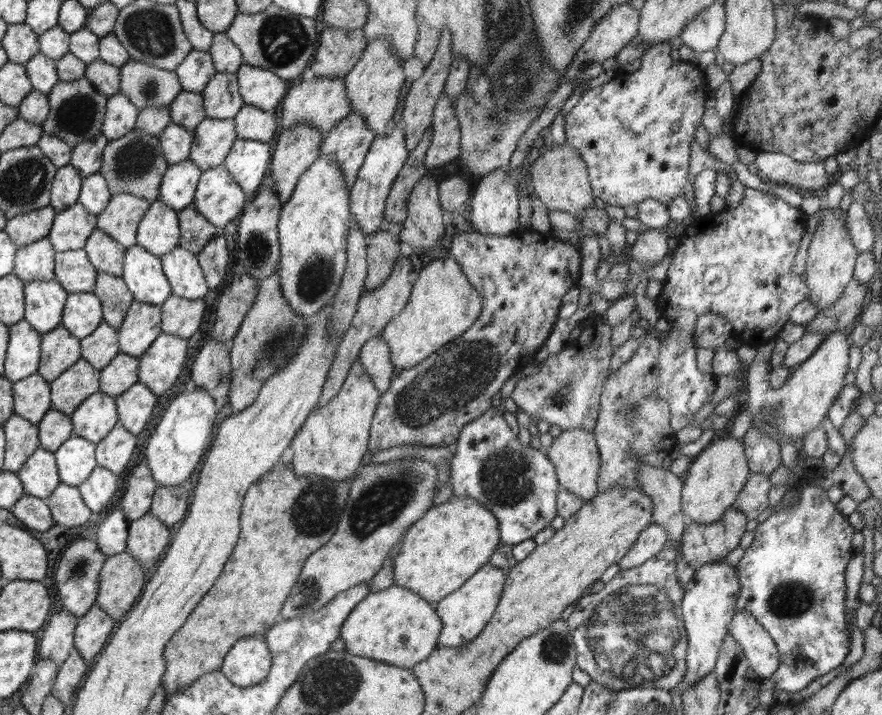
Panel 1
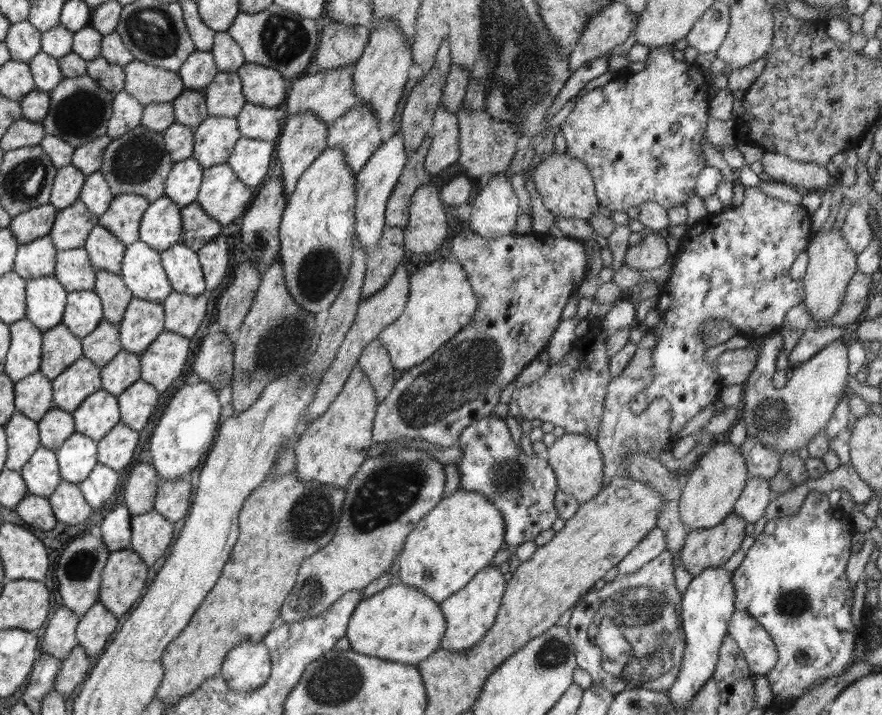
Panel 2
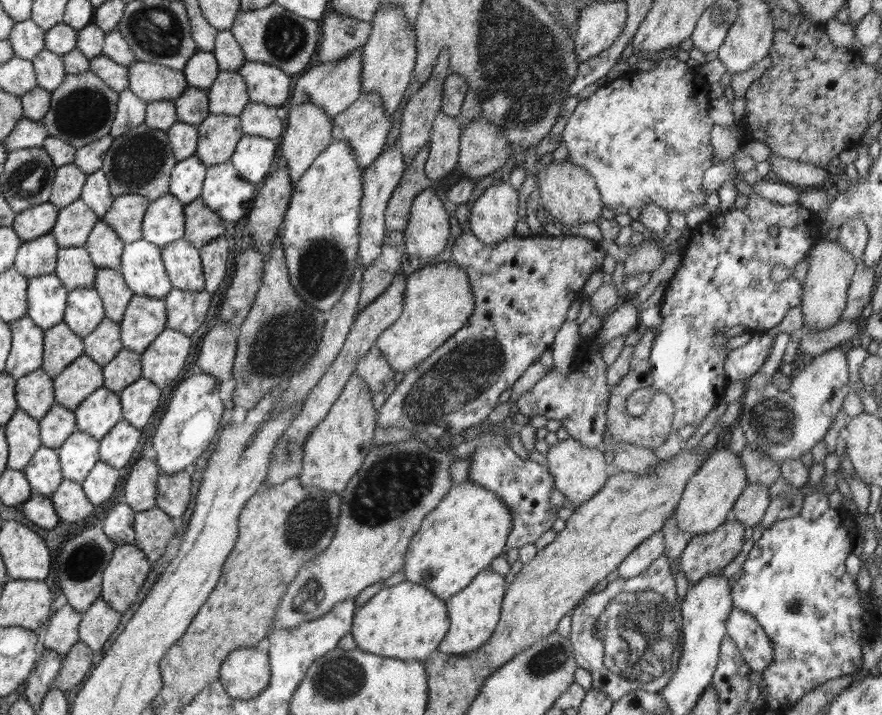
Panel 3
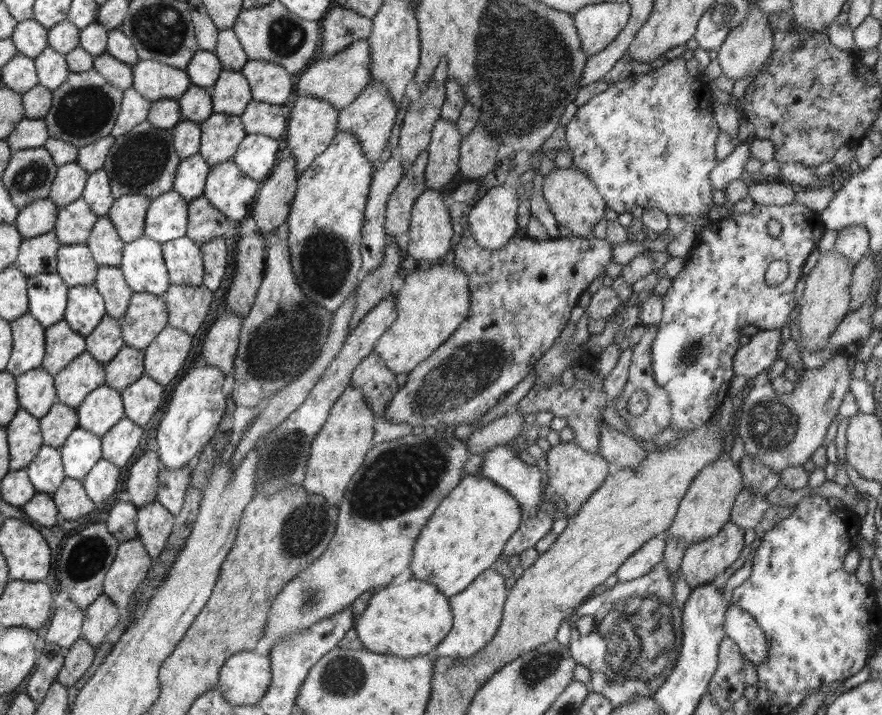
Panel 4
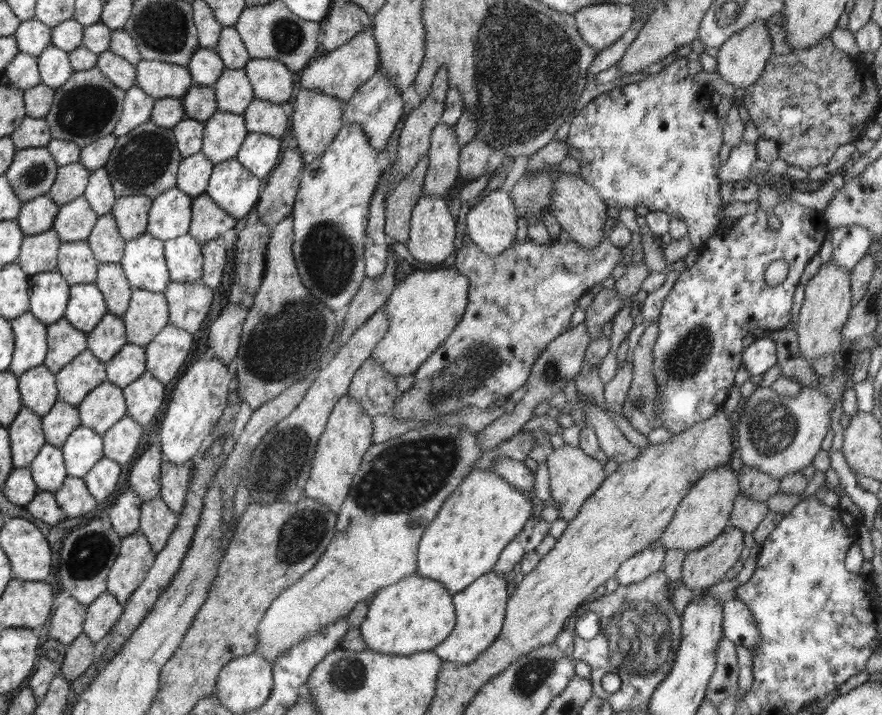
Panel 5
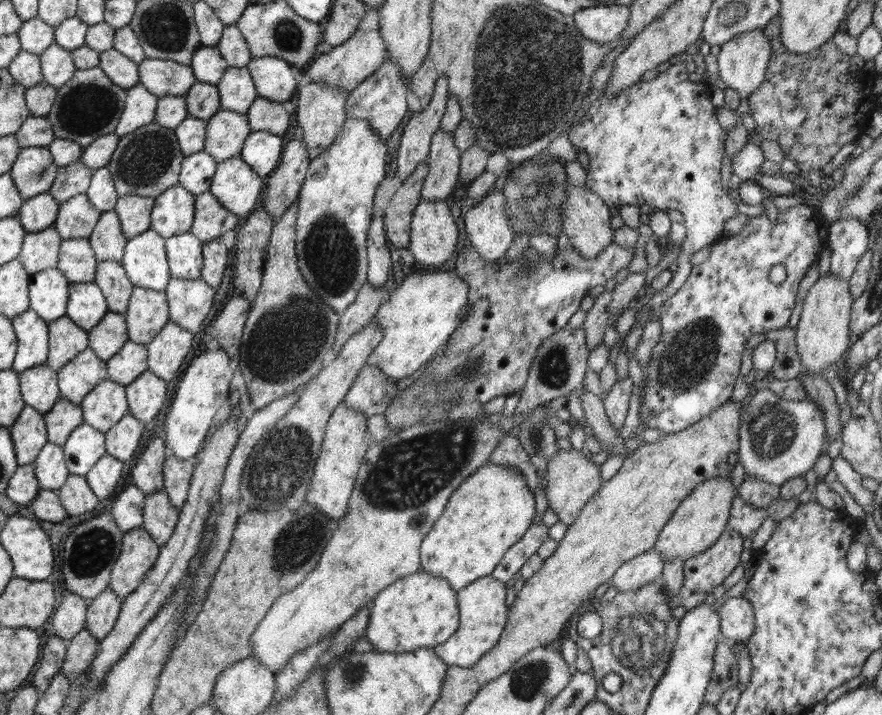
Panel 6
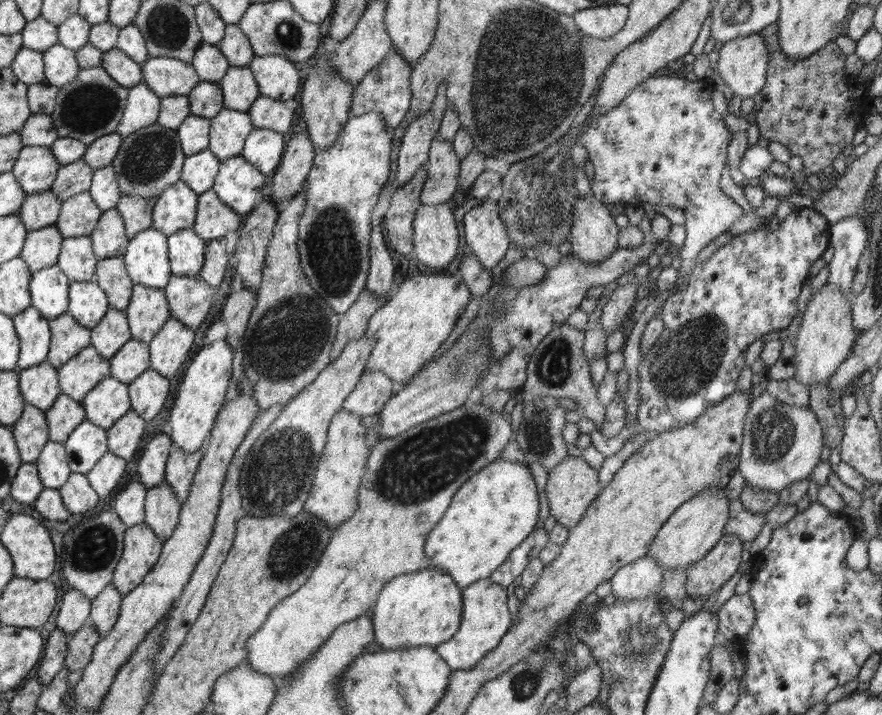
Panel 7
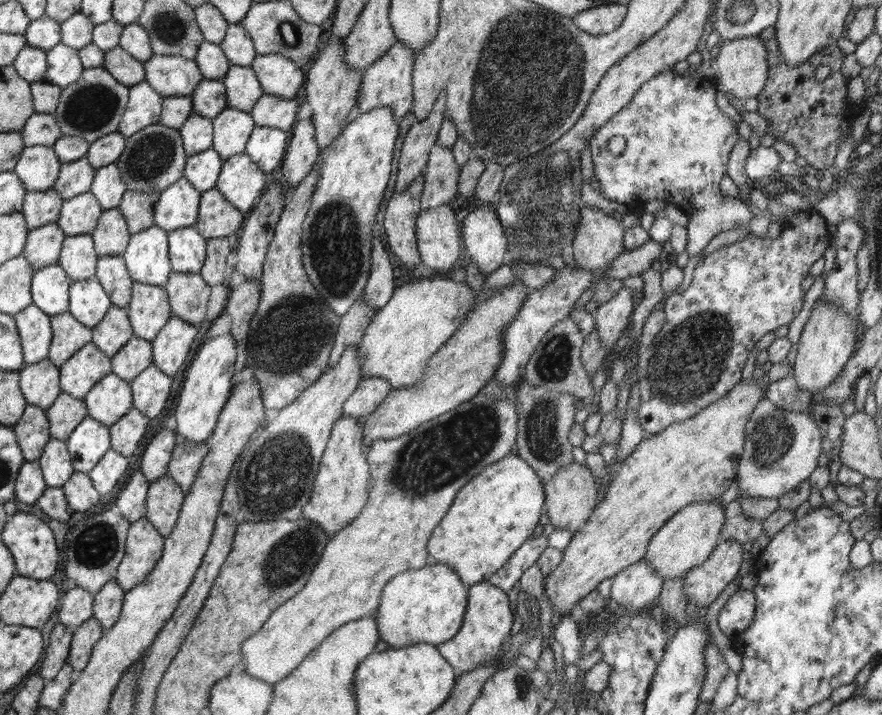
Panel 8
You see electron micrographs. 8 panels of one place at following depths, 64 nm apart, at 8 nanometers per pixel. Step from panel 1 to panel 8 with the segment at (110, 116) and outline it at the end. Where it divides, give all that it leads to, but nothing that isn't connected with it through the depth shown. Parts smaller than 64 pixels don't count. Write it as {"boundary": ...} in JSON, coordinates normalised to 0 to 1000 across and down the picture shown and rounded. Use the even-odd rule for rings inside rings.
{"boundary":[[[168,115],[150,119],[134,185],[145,194],[162,179],[179,172],[184,157],[184,140],[185,134],[175,127]]]}

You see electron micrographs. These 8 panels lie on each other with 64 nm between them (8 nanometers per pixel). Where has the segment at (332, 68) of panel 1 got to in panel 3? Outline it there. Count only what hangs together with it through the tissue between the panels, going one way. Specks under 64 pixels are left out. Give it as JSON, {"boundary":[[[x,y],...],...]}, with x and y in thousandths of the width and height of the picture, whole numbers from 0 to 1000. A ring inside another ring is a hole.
{"boundary":[[[376,15],[375,18],[365,34],[361,64],[364,90],[372,87],[378,90],[404,67],[410,67],[417,57],[423,39],[421,32],[383,17]]]}

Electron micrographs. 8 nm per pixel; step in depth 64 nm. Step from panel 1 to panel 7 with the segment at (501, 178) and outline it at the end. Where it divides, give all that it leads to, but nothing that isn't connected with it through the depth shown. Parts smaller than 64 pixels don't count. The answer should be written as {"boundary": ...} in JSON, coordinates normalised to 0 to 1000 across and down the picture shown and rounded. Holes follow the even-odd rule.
{"boundary":[[[549,278],[546,287],[526,301],[526,333],[529,351],[542,361],[542,366],[557,378],[571,361],[578,347],[578,330],[565,299],[565,283]]]}

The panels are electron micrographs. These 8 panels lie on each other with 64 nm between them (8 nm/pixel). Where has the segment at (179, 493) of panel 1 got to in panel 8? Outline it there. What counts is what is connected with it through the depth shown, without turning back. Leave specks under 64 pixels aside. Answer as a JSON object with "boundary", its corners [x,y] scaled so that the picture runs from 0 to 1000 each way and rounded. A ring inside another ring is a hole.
{"boundary":[[[204,607],[201,613],[200,624],[195,629],[195,641],[189,652],[189,663],[197,669],[211,692],[222,670],[222,663],[238,622],[235,615],[222,620],[215,614],[209,614]]]}

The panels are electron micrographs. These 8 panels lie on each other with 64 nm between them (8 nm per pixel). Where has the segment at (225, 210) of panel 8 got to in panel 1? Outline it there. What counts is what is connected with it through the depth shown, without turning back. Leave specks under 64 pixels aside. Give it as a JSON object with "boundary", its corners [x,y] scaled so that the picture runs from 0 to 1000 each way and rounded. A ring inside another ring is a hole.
{"boundary":[[[219,285],[201,298],[204,317],[201,344],[211,347],[215,352],[224,355],[240,331],[251,324],[245,315],[238,312],[229,298],[224,297]]]}

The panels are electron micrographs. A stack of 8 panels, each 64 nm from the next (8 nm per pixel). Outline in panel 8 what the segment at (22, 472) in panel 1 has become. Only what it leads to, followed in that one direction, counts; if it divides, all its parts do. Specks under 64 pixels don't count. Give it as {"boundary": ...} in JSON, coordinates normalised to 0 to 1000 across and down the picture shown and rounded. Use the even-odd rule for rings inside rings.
{"boundary":[[[57,613],[42,645],[53,681],[70,681],[84,663],[75,617]]]}

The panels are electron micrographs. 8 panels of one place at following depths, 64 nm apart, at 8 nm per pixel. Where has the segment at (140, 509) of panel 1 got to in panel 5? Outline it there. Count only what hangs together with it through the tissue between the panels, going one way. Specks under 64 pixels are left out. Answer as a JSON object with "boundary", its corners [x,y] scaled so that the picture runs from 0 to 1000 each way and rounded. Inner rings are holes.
{"boundary":[[[175,620],[153,643],[152,652],[146,657],[147,685],[152,685],[162,702],[181,692],[181,649],[184,649],[185,642],[181,620]]]}

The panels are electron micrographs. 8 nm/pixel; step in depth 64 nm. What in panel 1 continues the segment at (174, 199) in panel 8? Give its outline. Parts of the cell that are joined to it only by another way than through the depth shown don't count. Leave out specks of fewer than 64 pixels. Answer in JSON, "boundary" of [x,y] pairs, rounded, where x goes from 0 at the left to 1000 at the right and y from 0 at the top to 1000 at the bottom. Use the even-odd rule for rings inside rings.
{"boundary":[[[177,278],[163,298],[154,324],[154,340],[181,358],[198,348],[204,333],[200,292]]]}

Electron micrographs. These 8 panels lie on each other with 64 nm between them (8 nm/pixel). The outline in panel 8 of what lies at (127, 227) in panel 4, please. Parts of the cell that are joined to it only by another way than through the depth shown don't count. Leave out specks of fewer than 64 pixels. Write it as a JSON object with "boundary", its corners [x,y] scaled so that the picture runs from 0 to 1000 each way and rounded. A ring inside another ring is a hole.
{"boundary":[[[144,266],[134,288],[143,306],[145,324],[151,329],[175,315],[175,290],[183,269],[156,269]]]}

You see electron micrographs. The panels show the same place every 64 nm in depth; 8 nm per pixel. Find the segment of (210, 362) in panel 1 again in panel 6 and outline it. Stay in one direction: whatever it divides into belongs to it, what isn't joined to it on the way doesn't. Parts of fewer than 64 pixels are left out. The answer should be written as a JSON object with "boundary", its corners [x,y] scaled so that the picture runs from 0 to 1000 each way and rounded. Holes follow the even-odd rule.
{"boundary":[[[264,413],[247,439],[247,446],[240,450],[239,456],[247,462],[247,487],[254,488],[261,497],[261,503],[271,494],[276,459],[285,428],[286,422],[277,413]]]}

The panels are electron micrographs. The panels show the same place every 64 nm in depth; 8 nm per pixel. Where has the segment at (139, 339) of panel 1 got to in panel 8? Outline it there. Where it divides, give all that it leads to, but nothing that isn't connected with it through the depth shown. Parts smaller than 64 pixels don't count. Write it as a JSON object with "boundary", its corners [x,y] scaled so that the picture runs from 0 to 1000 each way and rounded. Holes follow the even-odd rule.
{"boundary":[[[151,394],[144,429],[152,469],[171,477],[196,442],[186,401]]]}

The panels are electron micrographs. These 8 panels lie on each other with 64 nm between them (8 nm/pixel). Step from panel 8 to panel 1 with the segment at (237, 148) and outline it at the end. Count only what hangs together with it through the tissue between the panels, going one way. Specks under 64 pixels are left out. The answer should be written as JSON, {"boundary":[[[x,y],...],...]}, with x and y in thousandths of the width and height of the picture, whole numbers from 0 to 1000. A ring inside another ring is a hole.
{"boundary":[[[234,164],[224,173],[218,187],[220,197],[214,221],[220,225],[220,229],[222,229],[228,239],[252,231],[254,222],[259,218],[259,213],[263,210],[265,199],[269,196],[265,166],[244,166]]]}

